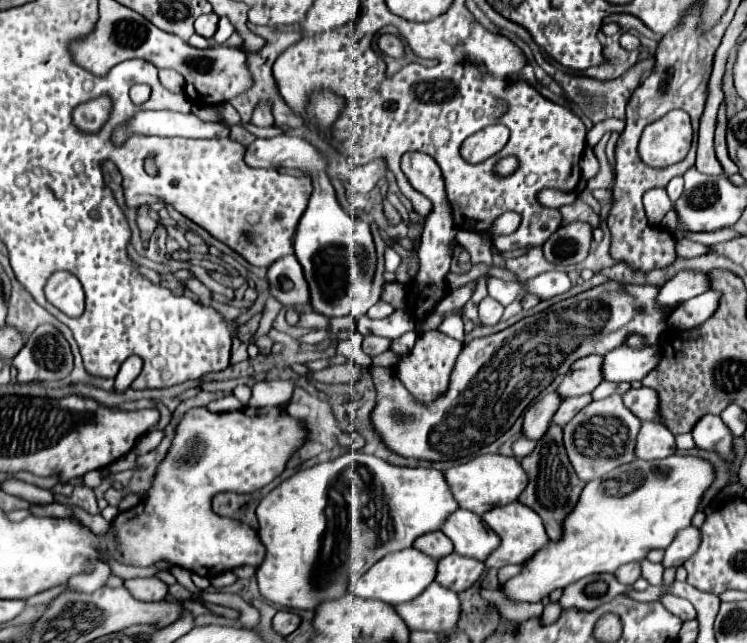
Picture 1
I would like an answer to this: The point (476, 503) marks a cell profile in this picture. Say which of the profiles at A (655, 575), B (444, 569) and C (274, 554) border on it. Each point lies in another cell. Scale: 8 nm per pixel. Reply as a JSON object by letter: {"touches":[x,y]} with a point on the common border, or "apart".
{"A":"apart","B":"apart","C":{"touches":[451,490]}}

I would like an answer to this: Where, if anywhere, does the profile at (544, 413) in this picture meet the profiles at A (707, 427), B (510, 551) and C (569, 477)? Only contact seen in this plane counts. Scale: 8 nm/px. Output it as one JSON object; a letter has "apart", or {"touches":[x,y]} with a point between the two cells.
{"A":"apart","B":"apart","C":{"touches":[545,432]}}

